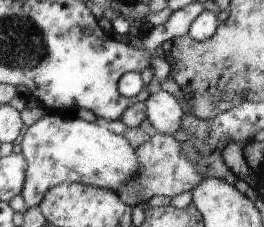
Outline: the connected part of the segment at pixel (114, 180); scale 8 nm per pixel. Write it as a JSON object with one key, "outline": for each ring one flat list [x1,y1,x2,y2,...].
{"outline":[[48,112,28,127,20,145,27,163,26,179,20,195,28,209,40,206,48,190,59,183,83,183,90,187,119,191,129,185,140,171,136,146,123,135,117,136,93,122,79,118,61,120,53,112]]}

